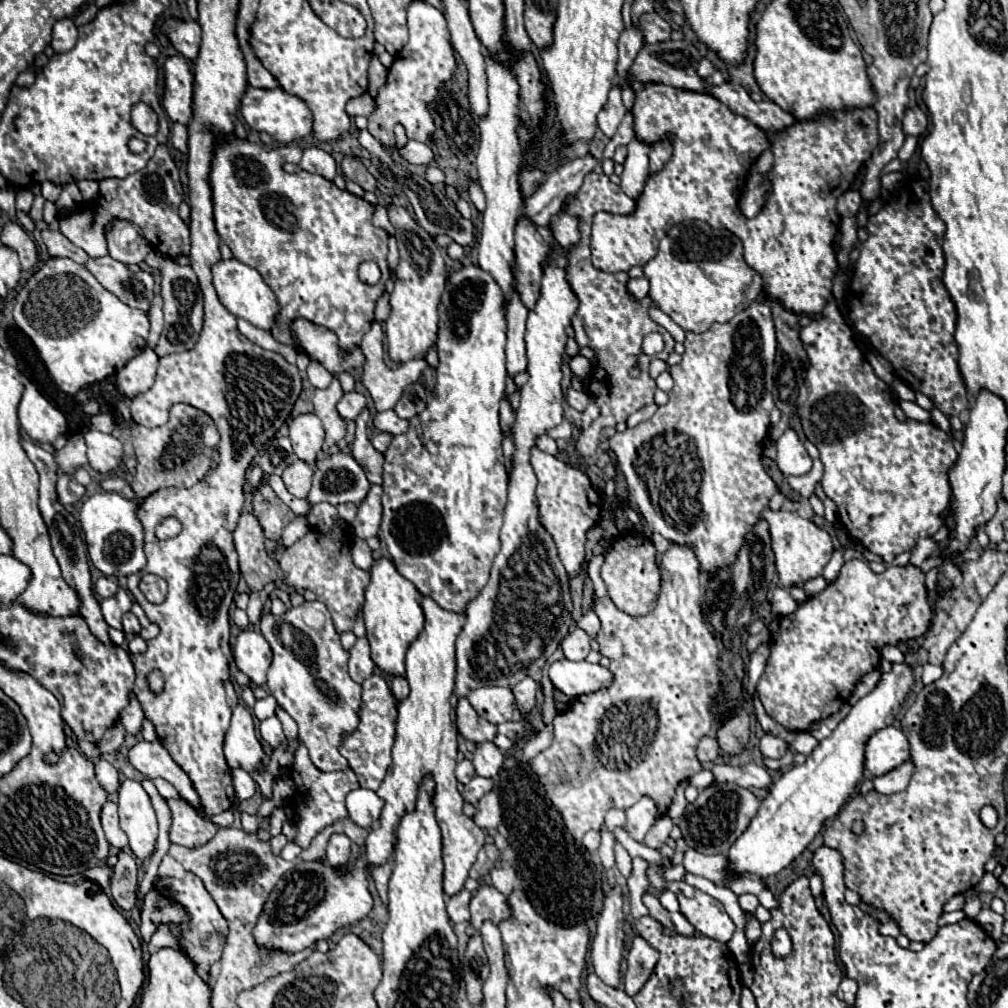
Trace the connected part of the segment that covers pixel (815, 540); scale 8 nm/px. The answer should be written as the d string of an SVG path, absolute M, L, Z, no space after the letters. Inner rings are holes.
M764 509L762 517L768 521L770 525L770 535L772 535L772 551L776 557L776 571L780 577L780 583L784 587L794 587L794 585L804 585L808 579L814 579L818 575L822 575L824 565L830 561L832 557L832 539L830 535L816 527L812 521L802 519L796 513L790 511L770 511Z

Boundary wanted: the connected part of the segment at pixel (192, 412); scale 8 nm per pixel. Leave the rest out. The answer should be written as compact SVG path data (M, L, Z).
M176 403L170 411L170 419L162 427L142 427L134 425L132 429L132 445L136 451L136 475L132 479L132 489L138 497L148 497L150 493L162 487L192 487L206 477L212 467L212 455L220 441L220 433L204 411Z

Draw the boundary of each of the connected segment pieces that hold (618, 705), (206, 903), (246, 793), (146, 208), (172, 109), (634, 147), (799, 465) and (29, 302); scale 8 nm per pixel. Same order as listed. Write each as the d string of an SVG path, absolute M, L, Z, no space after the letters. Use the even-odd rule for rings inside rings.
M670 545L670 549L664 553L662 557L662 591L660 591L660 599L658 599L658 605L652 613L648 613L646 617L630 617L626 613L622 613L620 609L616 609L616 605L610 601L610 597L602 597L594 603L594 613L598 615L600 619L600 631L596 635L598 643L600 643L600 653L606 655L610 659L610 665L608 669L612 671L614 675L614 681L608 689L598 689L594 693L586 693L586 695L580 695L576 697L576 701L564 711L564 713L558 713L554 717L554 741L552 745L542 751L536 759L532 759L530 767L534 769L534 773L538 775L540 783L544 785L546 789L546 797L552 801L552 805L560 811L562 815L562 821L566 825L566 829L570 831L570 835L574 837L575 841L581 841L586 831L590 829L600 829L604 825L604 815L610 811L610 809L628 809L630 805L634 805L640 797L650 797L656 801L656 811L660 815L664 815L672 803L672 795L676 791L676 785L686 779L686 777L692 777L694 773L698 773L702 769L700 761L696 759L696 745L698 741L704 737L704 735L710 735L712 733L712 723L714 723L714 717L710 717L710 697L714 697L714 693L718 691L718 645L716 645L716 637L714 637L714 631L712 627L704 621L704 615L702 615L702 609L700 609L700 581L698 581L698 575L700 575L700 569L698 569L698 561L694 557L694 553L690 553L690 549L686 547L680 547L680 545Z
M186 873L184 879L174 879L174 877L160 877L158 885L166 891L166 895L170 895L174 901L178 901L180 905L186 907L186 911L192 915L192 921L186 925L160 925L158 931L154 933L154 937L150 939L150 945L154 949L162 949L162 947L172 947L178 951L184 951L186 957L194 963L196 973L206 981L212 983L210 977L210 969L216 961L220 961L224 945L226 945L226 935L228 935L228 923L222 917L220 909L216 907L214 899L210 897L210 893L206 891L206 887L202 885L202 881L198 877L194 877L194 873Z
M234 769L232 779L234 779L234 789L238 799L250 799L256 793L256 783L250 777L250 773L246 773L244 769Z
M158 145L156 153L144 169L132 173L124 179L102 179L98 199L88 205L80 205L68 215L62 215L60 231L78 247L82 247L90 257L98 258L108 254L104 229L112 219L126 219L142 229L142 235L150 241L152 249L176 259L178 255L188 255L190 233L188 225L178 215L178 205L184 201L184 189L180 183L178 167L168 153L166 145Z
M172 55L164 61L162 71L164 71L162 105L172 121L188 125L192 117L192 83L194 83L188 59L182 55Z
M632 139L628 143L628 157L624 161L624 171L620 175L620 187L630 199L638 199L644 183L650 175L648 169L648 143Z
M790 427L778 439L776 465L784 475L806 475L812 469L812 457L798 439L798 433Z
M54 257L18 291L14 320L38 349L54 383L68 395L76 395L80 389L116 375L146 347L150 329L144 311L128 307L102 289L94 275L82 269L82 265Z

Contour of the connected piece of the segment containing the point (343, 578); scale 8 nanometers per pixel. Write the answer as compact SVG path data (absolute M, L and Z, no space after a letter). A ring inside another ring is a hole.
M340 519L338 525L326 533L318 531L316 527L310 527L310 531L302 539L298 539L282 553L280 569L284 571L286 583L290 587L294 587L296 591L312 591L316 599L328 607L334 629L338 633L352 631L352 625L364 603L364 589L370 583L370 573L358 569L352 563L350 529L346 521Z

